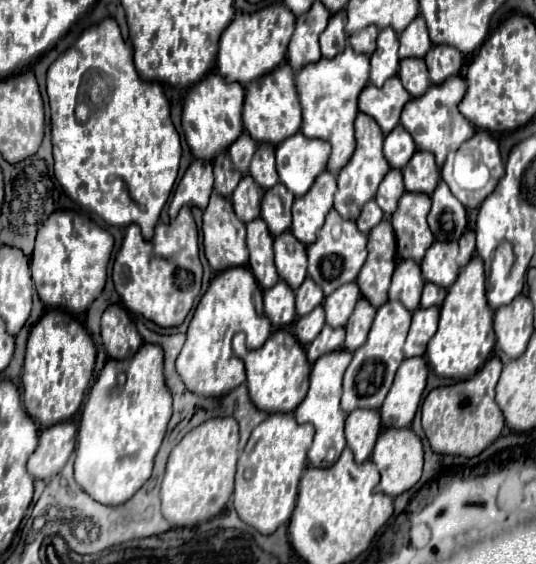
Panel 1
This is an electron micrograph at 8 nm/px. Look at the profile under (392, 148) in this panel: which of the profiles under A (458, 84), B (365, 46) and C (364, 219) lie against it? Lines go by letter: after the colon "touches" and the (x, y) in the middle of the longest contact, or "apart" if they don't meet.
A: touches (410, 135)
B: apart
C: apart

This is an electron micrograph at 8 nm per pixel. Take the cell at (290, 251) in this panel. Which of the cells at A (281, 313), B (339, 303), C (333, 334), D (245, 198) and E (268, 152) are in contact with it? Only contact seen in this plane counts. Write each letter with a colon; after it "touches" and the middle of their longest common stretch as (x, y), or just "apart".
A: touches (288, 284)
B: apart
C: apart
D: apart
E: apart

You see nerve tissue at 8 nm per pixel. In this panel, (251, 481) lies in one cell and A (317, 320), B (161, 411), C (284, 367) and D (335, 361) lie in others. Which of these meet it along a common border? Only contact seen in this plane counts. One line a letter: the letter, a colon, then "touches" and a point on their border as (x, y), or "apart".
A: apart
B: apart
C: touches (280, 412)
D: touches (312, 437)

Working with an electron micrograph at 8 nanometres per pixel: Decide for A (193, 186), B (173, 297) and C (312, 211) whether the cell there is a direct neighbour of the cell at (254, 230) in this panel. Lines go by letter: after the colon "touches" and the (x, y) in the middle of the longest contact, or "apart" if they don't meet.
A: apart
B: apart
C: apart

